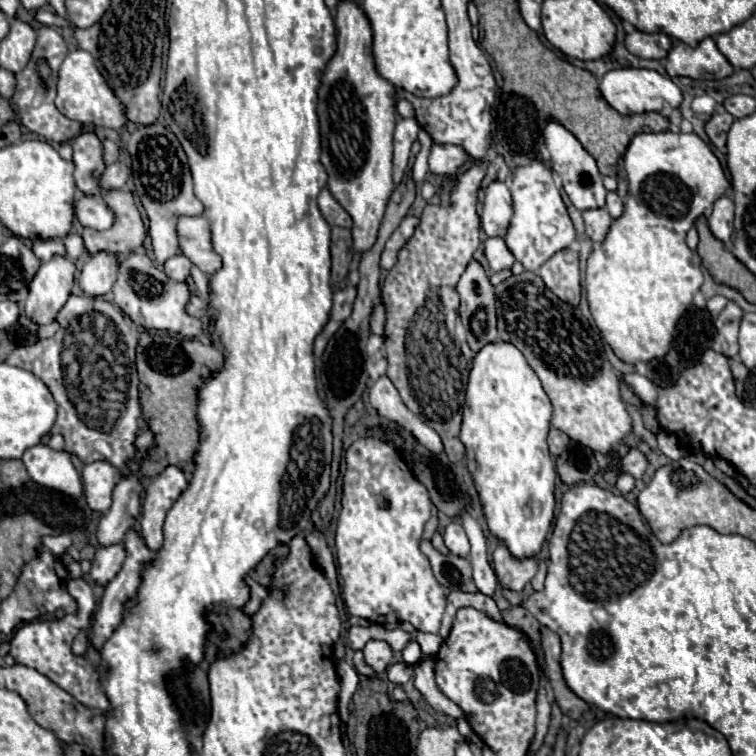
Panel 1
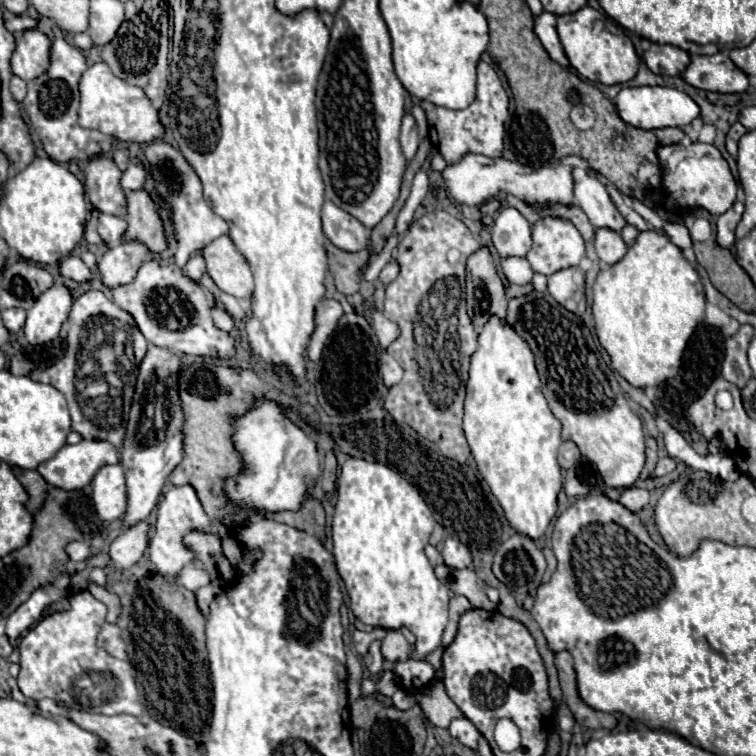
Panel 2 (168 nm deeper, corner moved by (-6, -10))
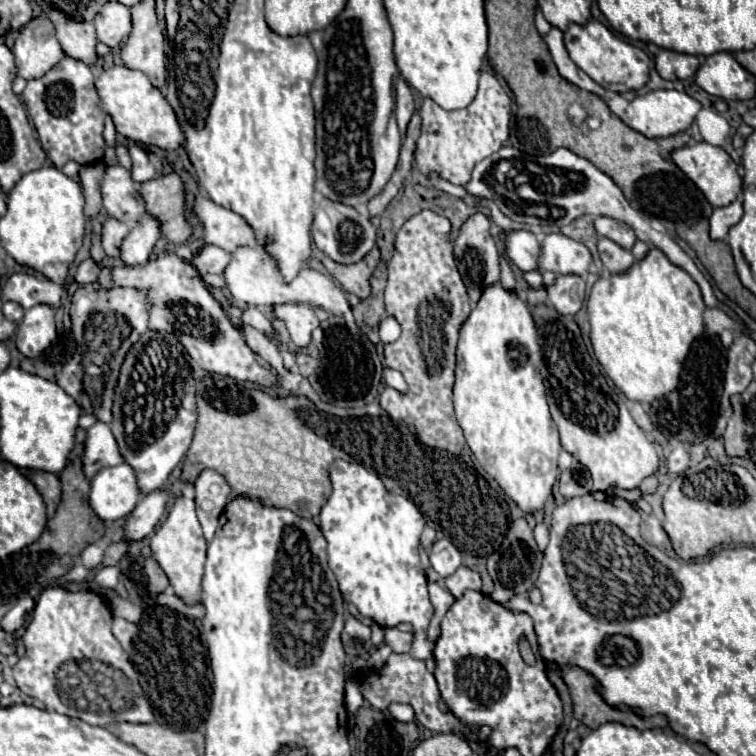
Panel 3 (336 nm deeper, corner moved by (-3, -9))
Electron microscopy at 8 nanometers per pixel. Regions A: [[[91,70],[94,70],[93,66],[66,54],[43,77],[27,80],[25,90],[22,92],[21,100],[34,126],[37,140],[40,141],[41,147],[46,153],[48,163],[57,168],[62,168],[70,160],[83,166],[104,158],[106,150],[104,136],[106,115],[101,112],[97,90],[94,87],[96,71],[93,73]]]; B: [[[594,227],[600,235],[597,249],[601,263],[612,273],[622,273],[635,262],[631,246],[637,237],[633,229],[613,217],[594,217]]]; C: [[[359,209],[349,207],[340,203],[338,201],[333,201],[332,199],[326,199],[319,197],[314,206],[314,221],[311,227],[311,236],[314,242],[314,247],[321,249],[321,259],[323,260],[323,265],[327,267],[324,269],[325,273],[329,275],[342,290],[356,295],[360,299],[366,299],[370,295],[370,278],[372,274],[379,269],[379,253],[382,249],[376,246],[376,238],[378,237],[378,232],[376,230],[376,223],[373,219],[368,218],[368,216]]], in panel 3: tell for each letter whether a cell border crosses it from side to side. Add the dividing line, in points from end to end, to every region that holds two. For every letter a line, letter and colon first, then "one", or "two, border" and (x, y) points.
A: one
B: two, border (600, 237), (610, 238), (630, 250)
C: two, border (376, 246), (357, 262), (336, 262), (326, 254), (321, 255)

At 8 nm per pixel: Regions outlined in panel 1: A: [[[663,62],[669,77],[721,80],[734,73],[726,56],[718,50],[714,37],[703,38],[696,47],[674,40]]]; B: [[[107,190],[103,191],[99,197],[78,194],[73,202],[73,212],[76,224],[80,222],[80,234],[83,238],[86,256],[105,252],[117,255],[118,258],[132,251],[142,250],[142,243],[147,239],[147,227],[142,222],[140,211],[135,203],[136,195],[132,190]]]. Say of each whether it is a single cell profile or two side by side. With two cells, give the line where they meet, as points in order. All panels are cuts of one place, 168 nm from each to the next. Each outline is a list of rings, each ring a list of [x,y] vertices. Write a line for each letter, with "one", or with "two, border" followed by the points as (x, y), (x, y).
A: one
B: two, border (100, 196), (113, 214), (112, 223), (104, 230), (88, 226), (81, 228)

